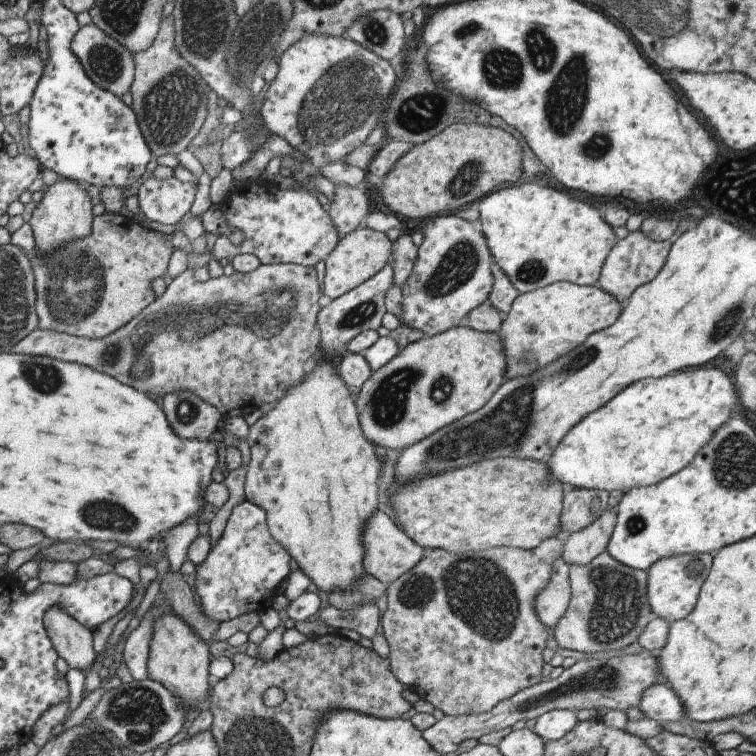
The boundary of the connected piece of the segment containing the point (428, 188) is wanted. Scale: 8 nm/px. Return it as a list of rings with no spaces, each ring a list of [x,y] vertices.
[[[458,123],[429,138],[425,143],[413,146],[403,154],[382,179],[377,192],[381,202],[393,215],[403,216],[409,228],[439,215],[447,215],[465,204],[479,201],[499,184],[511,185],[519,182],[521,170],[521,150],[515,138],[496,127]]]

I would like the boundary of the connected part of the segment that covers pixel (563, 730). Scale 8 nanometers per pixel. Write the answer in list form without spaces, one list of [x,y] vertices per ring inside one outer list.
[[[554,709],[537,718],[532,732],[535,732],[544,742],[555,741],[570,732],[577,722],[575,711]]]

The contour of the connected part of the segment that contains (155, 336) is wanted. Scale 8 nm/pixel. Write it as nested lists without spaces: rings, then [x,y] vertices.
[[[274,263],[271,265],[257,266],[256,270],[249,273],[234,272],[231,276],[222,275],[219,276],[219,278],[199,281],[194,278],[194,267],[188,265],[186,270],[183,270],[181,274],[175,276],[175,278],[169,282],[169,285],[166,286],[165,292],[163,292],[161,296],[155,297],[153,303],[150,303],[142,312],[139,312],[135,318],[129,320],[127,324],[121,326],[107,337],[101,339],[85,339],[54,331],[34,329],[22,340],[19,340],[17,344],[11,346],[9,352],[27,354],[28,356],[50,357],[58,359],[59,361],[78,363],[102,374],[107,374],[123,385],[132,387],[157,400],[165,394],[184,389],[198,395],[205,403],[222,407],[225,412],[241,412],[250,417],[256,413],[258,406],[263,405],[263,402],[277,401],[279,398],[282,398],[284,391],[290,385],[295,385],[304,378],[304,374],[307,372],[305,362],[307,362],[307,359],[310,357],[307,351],[309,350],[309,333],[313,328],[313,324],[316,322],[316,315],[319,314],[320,309],[317,300],[320,294],[319,284],[316,280],[316,273],[313,267],[303,267],[302,265],[295,265],[294,263]]]

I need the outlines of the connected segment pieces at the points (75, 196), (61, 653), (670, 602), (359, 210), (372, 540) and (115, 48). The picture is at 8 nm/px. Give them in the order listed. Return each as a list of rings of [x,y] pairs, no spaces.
[[[59,177],[47,186],[41,200],[33,208],[28,224],[31,226],[35,247],[40,255],[49,255],[64,243],[88,236],[92,224],[92,204],[86,190],[81,188],[80,184]]]
[[[56,605],[43,612],[41,621],[50,646],[67,668],[89,671],[97,657],[92,650],[92,631],[79,625]]]
[[[681,554],[656,561],[648,570],[646,594],[651,613],[665,621],[683,619],[696,604],[698,593],[709,574],[712,558],[709,554]]]
[[[365,183],[354,188],[343,184],[335,186],[328,214],[336,225],[340,238],[363,226],[368,216],[368,198],[365,195],[367,189]]]
[[[376,511],[373,518],[367,520],[365,530],[362,535],[364,545],[364,558],[362,566],[367,575],[373,576],[376,580],[383,583],[394,582],[399,576],[402,576],[406,571],[420,562],[424,558],[425,549],[414,544],[405,534],[393,524],[393,520]]]
[[[92,23],[78,28],[70,41],[70,52],[82,67],[83,73],[99,89],[121,98],[130,90],[134,78],[134,63],[132,53],[114,39],[107,37]]]

